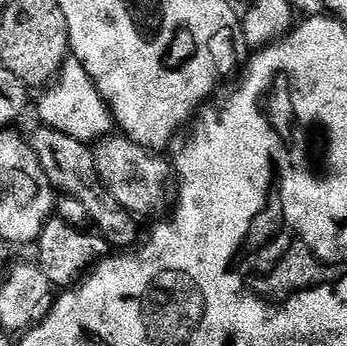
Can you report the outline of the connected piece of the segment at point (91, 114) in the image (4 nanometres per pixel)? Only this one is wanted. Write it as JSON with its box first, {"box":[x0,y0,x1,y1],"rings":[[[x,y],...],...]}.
{"box":[38,58,113,144],"rings":[[[68,58],[58,77],[41,94],[43,96],[38,104],[39,121],[54,131],[87,144],[97,143],[113,133],[113,118],[106,101],[77,59]]]}

